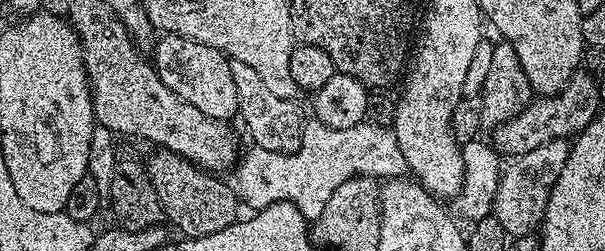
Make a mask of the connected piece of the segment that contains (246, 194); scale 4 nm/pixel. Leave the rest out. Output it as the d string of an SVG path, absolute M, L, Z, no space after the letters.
M315 120L304 123L300 146L292 154L270 152L252 144L243 151L230 174L230 185L237 199L249 206L249 211L264 210L270 204L289 202L302 216L315 220L322 216L326 200L334 190L352 177L371 175L377 180L397 177L406 163L396 143L395 129L376 126L370 121L359 122L354 128L330 128Z

